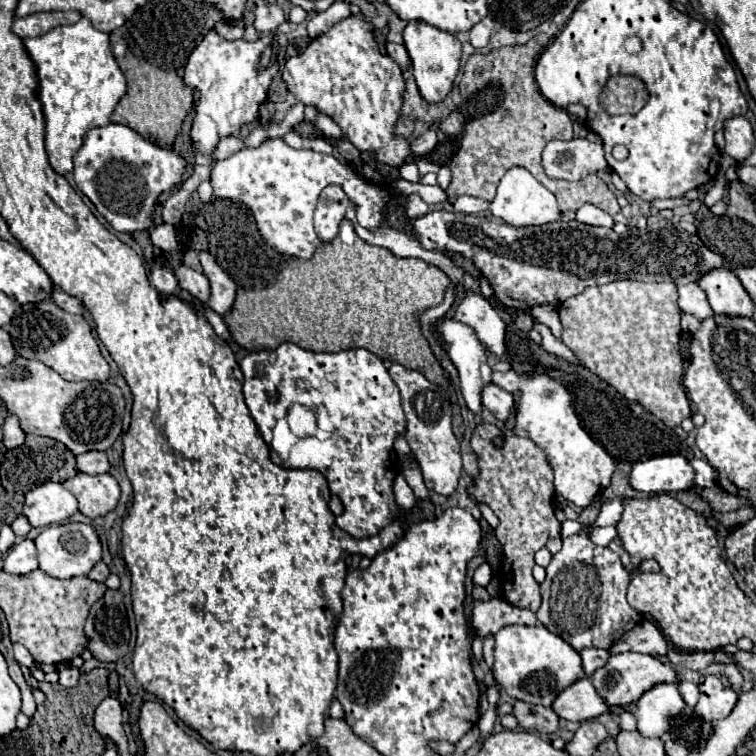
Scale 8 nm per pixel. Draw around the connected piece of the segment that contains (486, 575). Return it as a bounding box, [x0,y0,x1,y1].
[473,562,491,586]

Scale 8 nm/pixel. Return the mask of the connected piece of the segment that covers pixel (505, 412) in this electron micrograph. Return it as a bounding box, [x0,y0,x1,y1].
[481,382,513,420]

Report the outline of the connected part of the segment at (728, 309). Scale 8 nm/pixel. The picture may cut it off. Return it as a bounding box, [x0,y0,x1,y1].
[697,270,753,318]

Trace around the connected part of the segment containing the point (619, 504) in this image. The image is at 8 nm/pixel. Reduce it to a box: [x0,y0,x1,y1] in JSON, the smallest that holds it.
[593,498,623,526]

